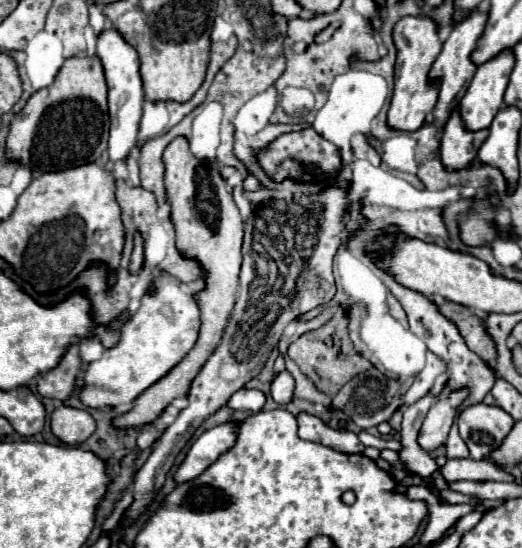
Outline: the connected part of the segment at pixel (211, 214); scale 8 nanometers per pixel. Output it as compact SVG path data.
M176 136L164 150L166 164L166 194L170 198L170 218L176 230L176 246L190 258L198 260L206 270L206 288L198 294L198 304L202 312L200 338L196 346L186 354L186 358L174 366L162 380L148 388L142 396L136 398L136 404L130 412L116 418L118 428L132 428L140 424L150 424L176 396L186 396L190 382L198 374L200 366L208 360L214 348L220 342L226 316L234 306L234 292L238 286L238 272L242 264L242 218L234 202L228 182L220 176L214 160L200 160L190 152L190 142L186 136Z

